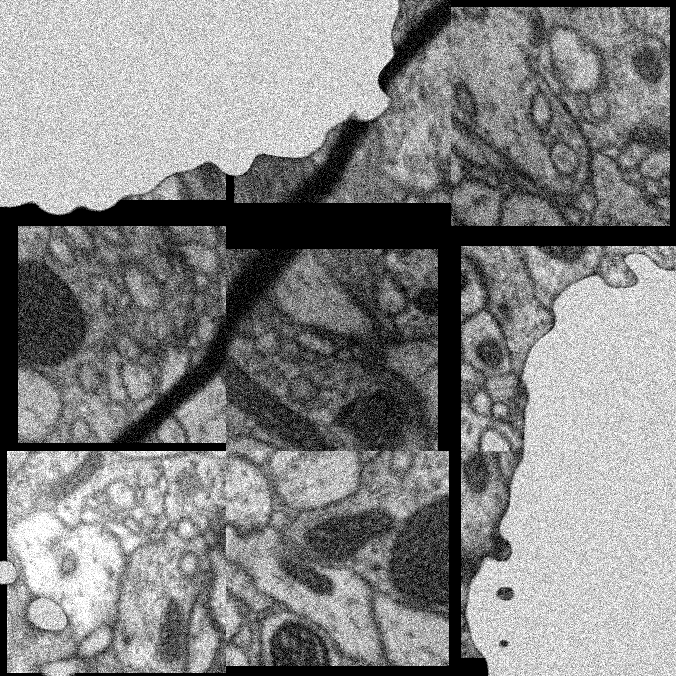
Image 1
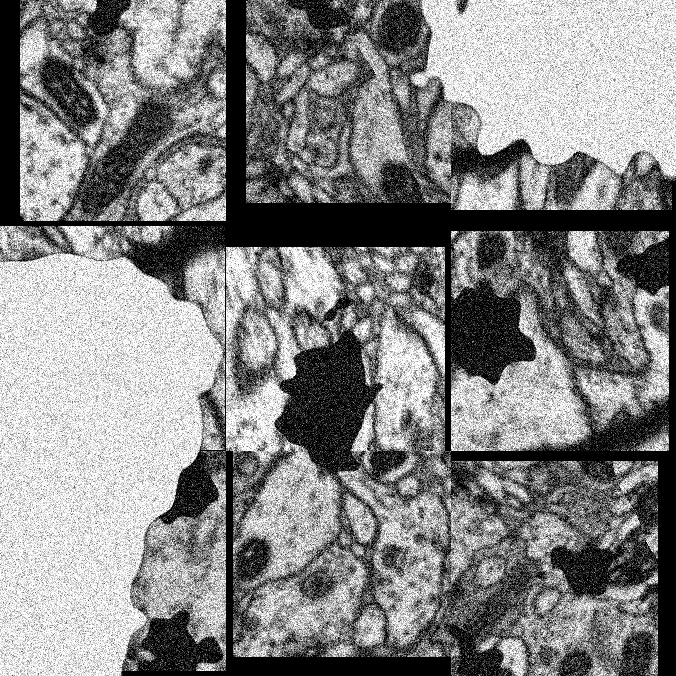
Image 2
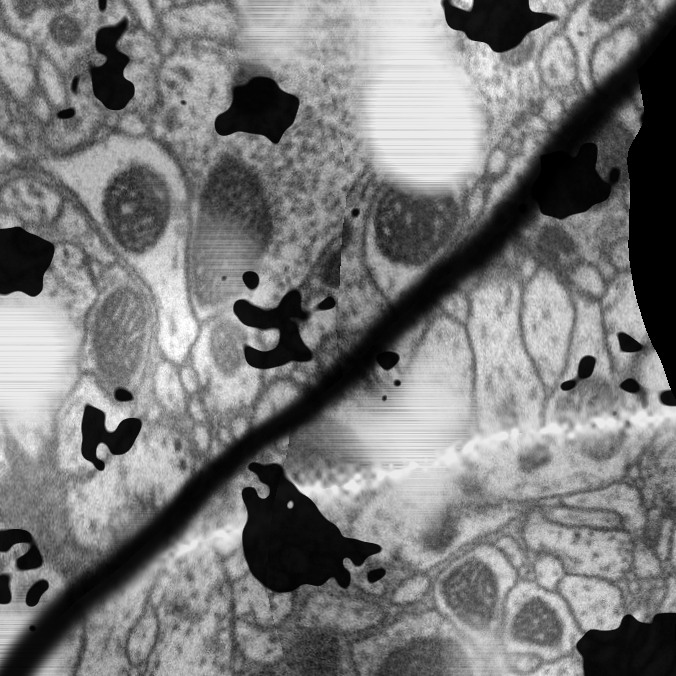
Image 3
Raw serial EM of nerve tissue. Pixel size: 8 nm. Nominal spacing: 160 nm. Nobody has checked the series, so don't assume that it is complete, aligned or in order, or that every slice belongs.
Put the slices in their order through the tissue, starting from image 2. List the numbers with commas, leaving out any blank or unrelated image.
2, 3, 1

